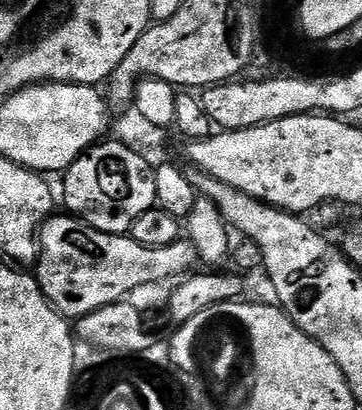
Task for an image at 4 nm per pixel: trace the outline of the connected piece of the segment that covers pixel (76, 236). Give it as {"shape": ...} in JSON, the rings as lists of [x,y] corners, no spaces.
{"shape":[[[70,213],[59,214],[52,214],[50,219],[43,222],[43,228],[39,231],[39,257],[33,274],[52,307],[68,321],[83,319],[89,313],[128,298],[144,287],[166,284],[166,279],[178,280],[186,276],[194,268],[191,266],[197,263],[195,249],[190,242],[180,241],[165,249],[149,249],[137,245],[137,241],[133,241],[127,235],[101,233]]]}

